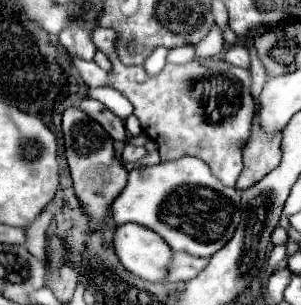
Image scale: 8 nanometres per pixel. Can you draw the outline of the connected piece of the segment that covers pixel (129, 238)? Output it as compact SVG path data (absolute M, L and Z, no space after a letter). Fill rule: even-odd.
M136 223L120 225L114 233L114 249L122 265L134 275L152 283L166 281L174 251L152 229Z

